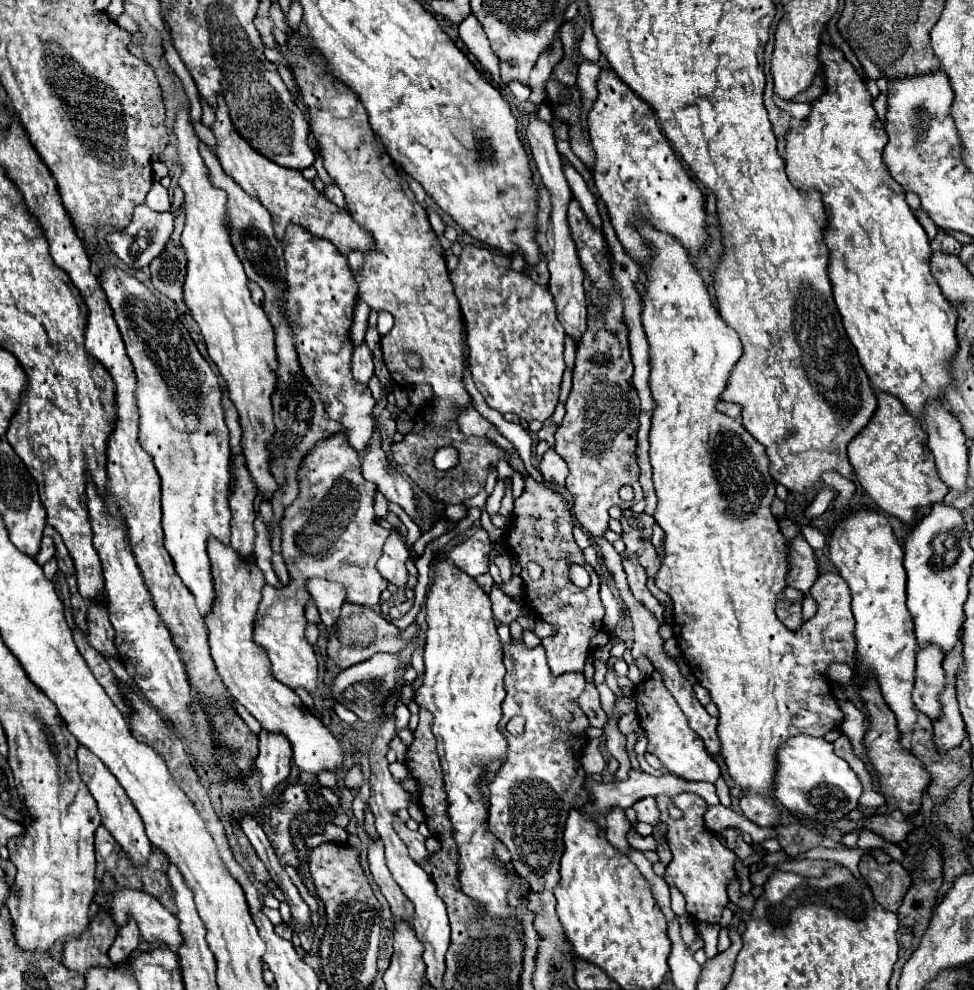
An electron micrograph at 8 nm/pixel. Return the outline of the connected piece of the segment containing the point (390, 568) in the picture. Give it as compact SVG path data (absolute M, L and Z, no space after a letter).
M395 528L391 532L393 534L389 536L389 542L385 544L383 554L377 560L376 567L387 582L391 582L393 586L403 590L407 584L407 568L405 564L407 558L409 558L409 552L405 548L403 536Z

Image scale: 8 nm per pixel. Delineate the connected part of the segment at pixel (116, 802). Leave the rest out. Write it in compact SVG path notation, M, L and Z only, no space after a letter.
M83 746L77 748L77 762L79 762L79 774L97 802L103 826L111 832L115 842L125 850L125 854L129 856L129 860L133 864L145 866L149 862L153 846L149 844L149 838L145 836L141 816L133 808L133 802L129 800L129 796L125 796L125 790L121 788L121 784L117 784L117 780L113 780L113 776L109 776L109 772L105 772L105 764L101 764L101 760L97 760L97 756L89 754L89 750L85 750Z

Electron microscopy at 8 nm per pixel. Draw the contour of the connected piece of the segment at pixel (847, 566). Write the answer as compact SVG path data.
M861 510L851 514L849 518L841 520L835 532L829 540L831 550L831 562L837 566L839 574L845 578L845 582L851 588L853 596L853 616L855 616L855 674L857 676L873 676L881 688L881 694L887 702L887 706L895 712L899 722L901 736L911 734L917 724L917 712L913 706L913 684L915 684L915 656L917 656L917 642L913 632L913 620L905 606L905 582L907 574L903 568L903 550L893 536L893 530L889 526L889 520L881 514L875 514L871 510Z

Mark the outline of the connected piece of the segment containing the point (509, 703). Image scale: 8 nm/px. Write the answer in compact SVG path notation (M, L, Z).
M509 642L505 646L505 668L507 698L503 702L503 720L499 722L499 730L503 732L505 724L517 714L521 714L527 724L521 736L505 734L509 742L507 760L489 784L489 828L509 848L511 866L523 880L529 882L531 892L541 892L543 888L553 890L559 884L559 860L563 856L563 830L567 814L571 808L575 808L575 804L579 804L579 796L585 796L585 790L581 790L585 780L581 756L587 746L585 728L589 726L589 720L577 704L577 698L583 694L587 682L581 672L553 676L551 668L547 666L545 650L541 646L529 650L523 646L523 642Z

